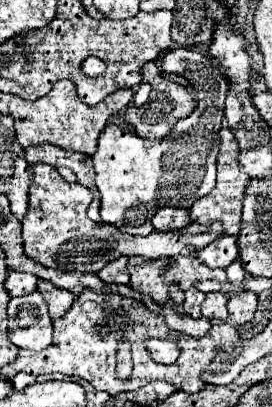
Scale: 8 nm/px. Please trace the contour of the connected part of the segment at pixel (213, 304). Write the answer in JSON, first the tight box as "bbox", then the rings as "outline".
{"bbox":[202,293,228,321],"outline":[[[208,293],[202,303],[202,317],[210,319],[210,321],[226,321],[228,319],[226,303],[228,303],[228,295]]]}

